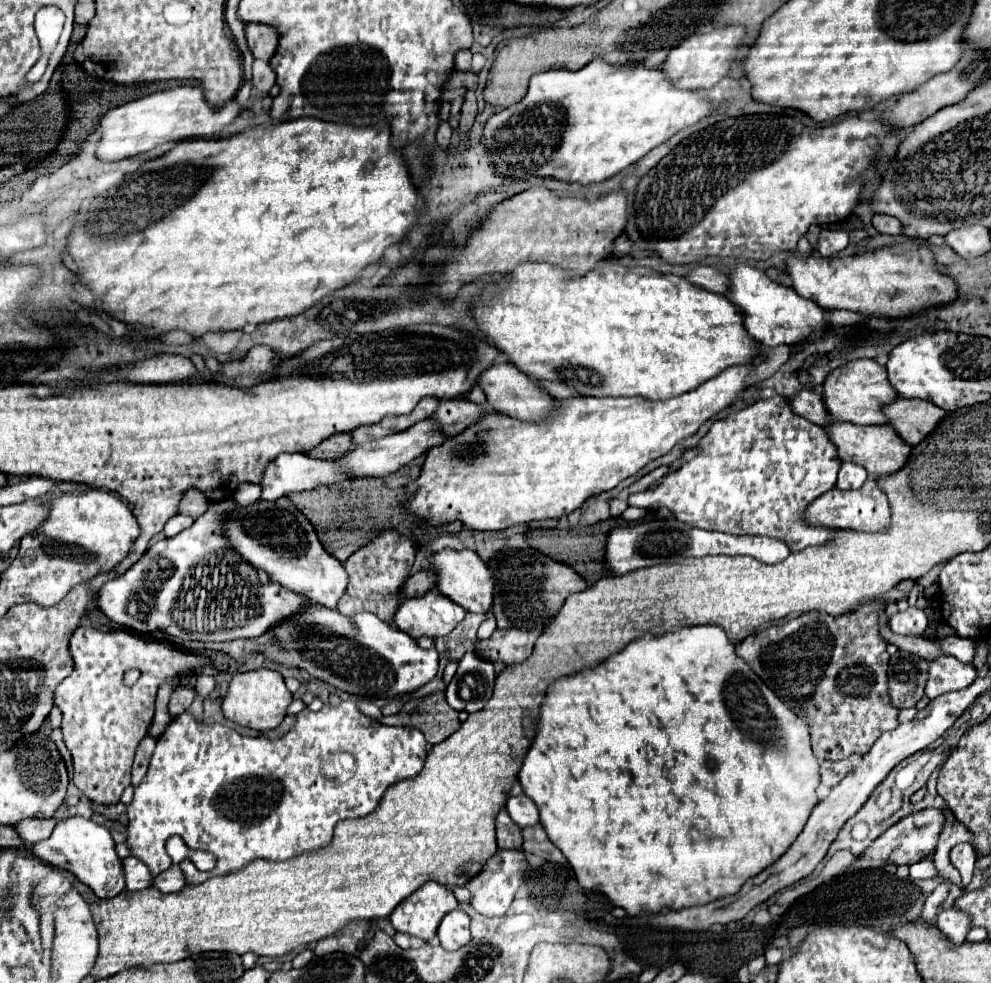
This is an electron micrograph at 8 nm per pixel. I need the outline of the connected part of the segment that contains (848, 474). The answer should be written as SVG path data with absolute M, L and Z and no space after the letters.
M842 463L840 473L838 473L838 489L858 489L866 481L868 473L864 467L856 463Z

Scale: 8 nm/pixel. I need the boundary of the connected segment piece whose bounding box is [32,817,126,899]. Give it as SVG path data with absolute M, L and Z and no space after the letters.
M68 817L56 823L52 835L32 847L32 853L52 867L70 871L80 883L92 889L100 899L114 897L124 891L126 883L122 877L122 859L116 855L116 843L104 825L96 825L84 817Z

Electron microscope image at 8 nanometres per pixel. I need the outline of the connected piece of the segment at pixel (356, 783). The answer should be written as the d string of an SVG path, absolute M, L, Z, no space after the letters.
M342 701L340 707L324 705L318 713L304 709L296 717L292 731L280 739L242 737L226 725L204 725L192 719L192 715L182 713L158 737L150 769L134 789L134 801L128 805L130 827L126 843L132 855L142 859L152 875L172 867L172 859L166 853L166 841L172 835L182 837L192 851L202 849L216 855L216 867L212 871L198 871L190 859L178 863L190 885L236 873L256 859L286 861L326 847L340 819L372 813L390 785L412 779L422 771L424 759L426 739L418 729L380 725L376 719L362 715L352 701Z

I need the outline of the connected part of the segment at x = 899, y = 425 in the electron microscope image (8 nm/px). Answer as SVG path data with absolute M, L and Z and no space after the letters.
M902 399L884 407L884 413L890 419L890 425L900 433L908 445L918 445L926 435L930 435L942 419L948 417L944 409L938 409L930 401L922 399Z

